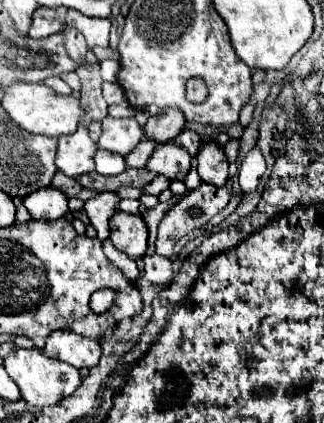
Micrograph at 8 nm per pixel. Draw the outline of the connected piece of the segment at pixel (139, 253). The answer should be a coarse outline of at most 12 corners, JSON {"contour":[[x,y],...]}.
{"contour":[[116,212],[110,242],[142,258],[148,230],[140,216]]}

